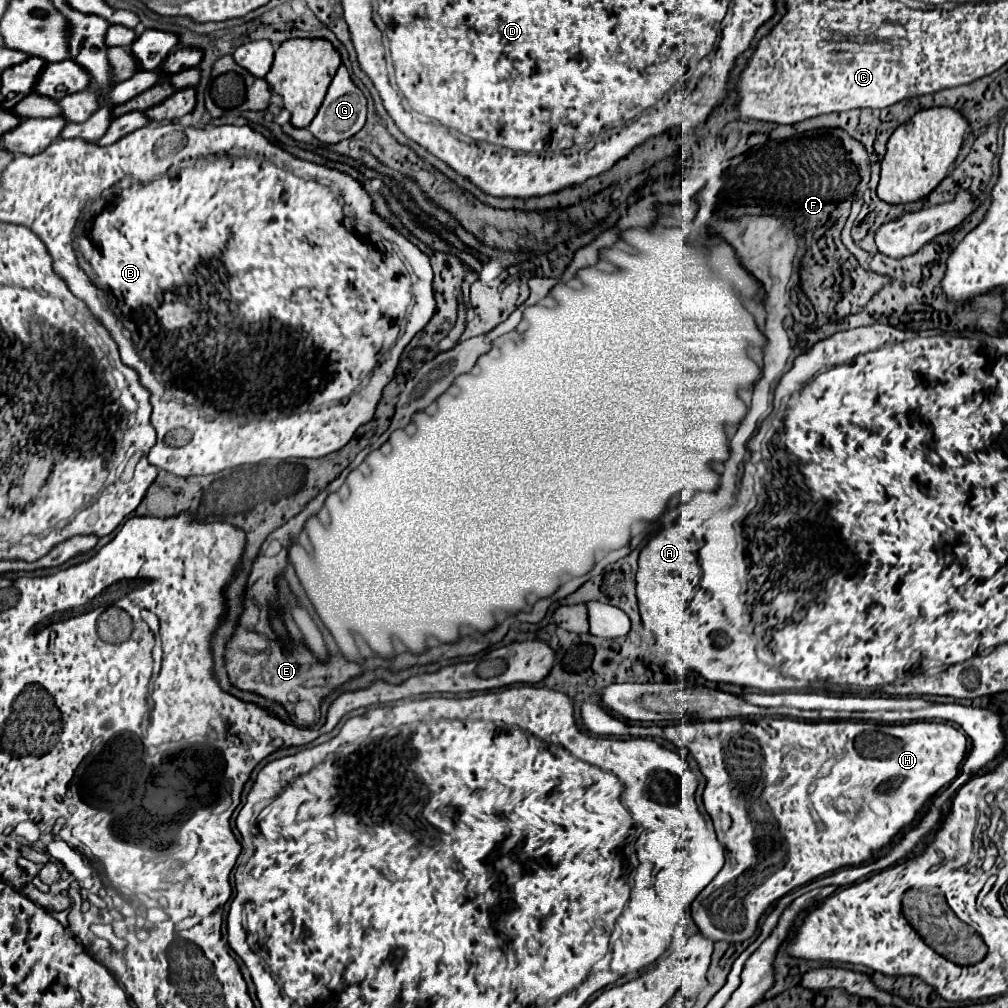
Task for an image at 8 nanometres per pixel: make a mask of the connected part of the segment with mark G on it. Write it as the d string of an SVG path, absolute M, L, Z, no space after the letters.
M342 65L342 67L338 69L338 73L334 75L330 87L328 87L328 93L326 93L326 97L324 97L322 107L318 109L316 117L314 117L312 123L308 125L308 131L310 131L312 137L318 139L320 143L324 143L324 145L334 145L334 143L340 143L340 141L344 141L344 139L354 137L354 135L364 127L364 121L366 121L366 97L364 97L362 91L352 83L348 69Z

